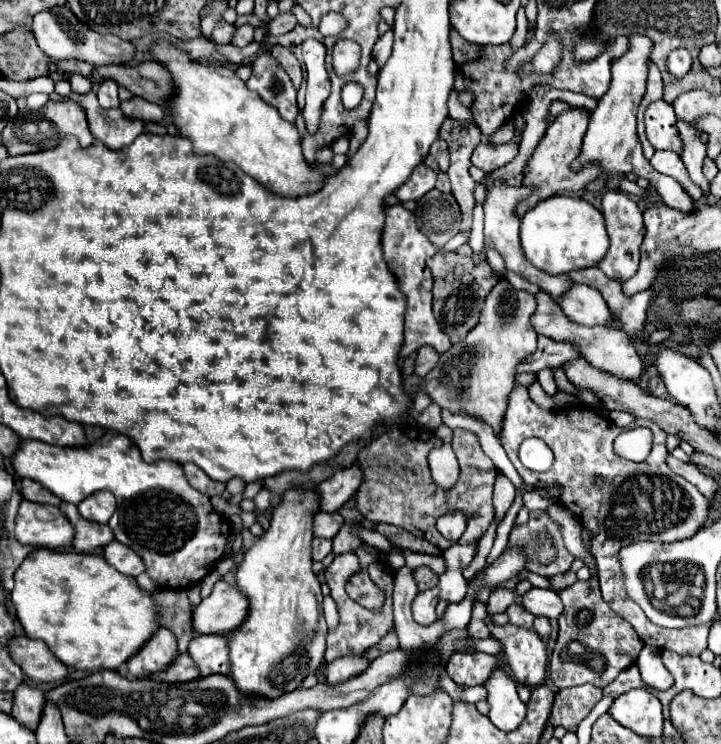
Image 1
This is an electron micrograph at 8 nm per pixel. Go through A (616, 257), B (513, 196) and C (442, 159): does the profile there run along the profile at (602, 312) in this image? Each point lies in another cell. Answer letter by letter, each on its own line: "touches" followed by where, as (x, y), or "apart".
A: apart
B: touches (565, 291)
C: apart

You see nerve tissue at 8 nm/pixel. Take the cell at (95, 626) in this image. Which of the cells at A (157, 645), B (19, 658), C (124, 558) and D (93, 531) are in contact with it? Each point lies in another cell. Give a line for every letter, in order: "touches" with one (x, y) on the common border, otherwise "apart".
A: touches (142, 644)
B: touches (49, 650)
C: touches (114, 566)
D: touches (83, 552)

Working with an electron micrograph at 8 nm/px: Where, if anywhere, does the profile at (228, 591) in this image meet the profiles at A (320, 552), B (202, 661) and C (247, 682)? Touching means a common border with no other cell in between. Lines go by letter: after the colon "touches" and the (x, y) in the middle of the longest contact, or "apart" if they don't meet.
A: apart
B: touches (209, 634)
C: touches (245, 613)

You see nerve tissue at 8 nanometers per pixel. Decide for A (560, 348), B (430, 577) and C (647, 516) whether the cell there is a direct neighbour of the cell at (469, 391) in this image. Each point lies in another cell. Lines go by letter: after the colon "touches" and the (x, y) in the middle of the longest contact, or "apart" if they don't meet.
A: touches (528, 356)
B: apart
C: touches (506, 410)

